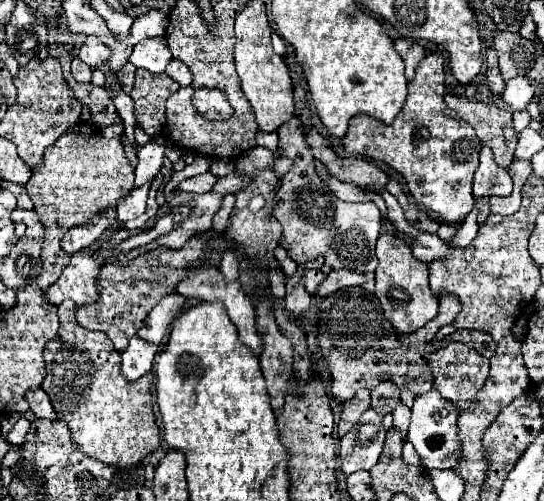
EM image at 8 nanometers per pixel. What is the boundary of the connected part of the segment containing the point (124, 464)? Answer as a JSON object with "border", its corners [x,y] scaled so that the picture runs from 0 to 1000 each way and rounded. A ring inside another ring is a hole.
{"border":[[[121,597],[107,609],[110,633],[110,681],[92,681],[81,697],[85,756],[77,776],[96,800],[107,836],[125,844],[132,884],[162,912],[188,920],[191,928],[210,928],[217,936],[246,936],[254,924],[294,892],[294,856],[279,824],[279,745],[257,752],[246,764],[232,764],[221,745],[221,705],[210,697],[195,665],[162,661],[140,645],[140,605]]]}

